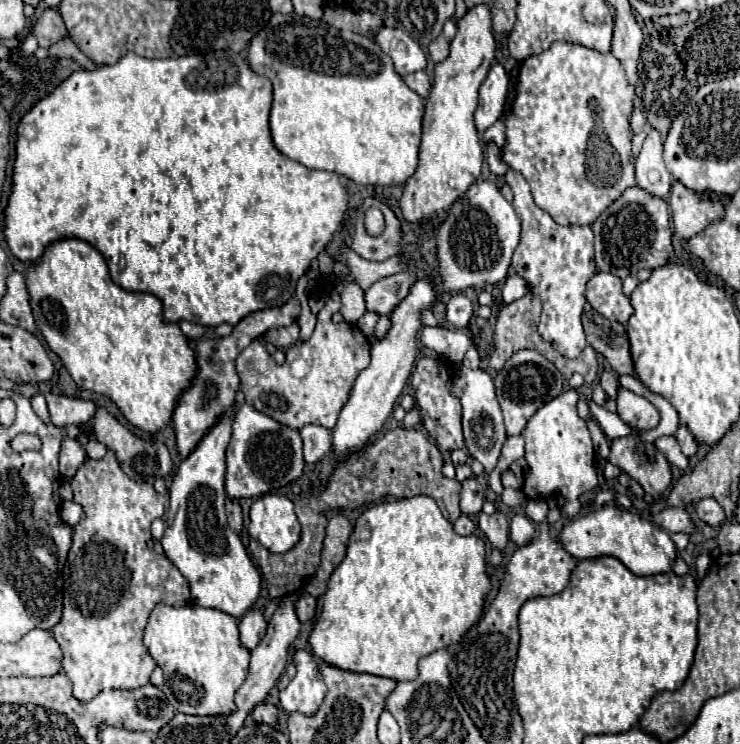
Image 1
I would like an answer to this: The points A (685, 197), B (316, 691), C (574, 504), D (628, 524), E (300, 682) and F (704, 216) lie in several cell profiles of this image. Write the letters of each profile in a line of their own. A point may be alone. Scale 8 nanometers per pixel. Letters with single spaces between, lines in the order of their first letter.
A F
B E
C
D

